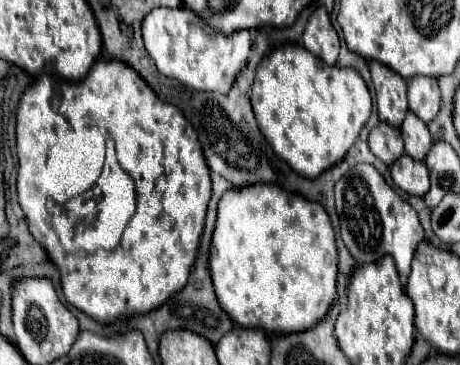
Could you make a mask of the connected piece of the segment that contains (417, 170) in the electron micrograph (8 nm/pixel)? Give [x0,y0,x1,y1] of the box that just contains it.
[391,155,429,197]

